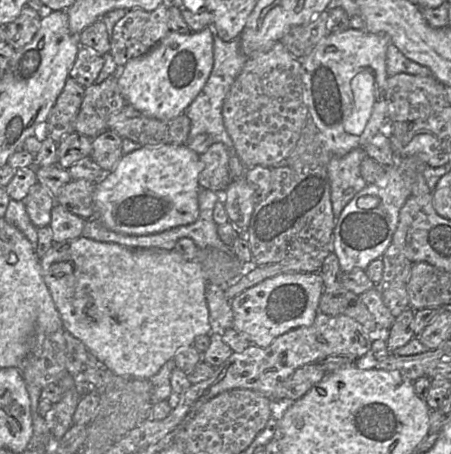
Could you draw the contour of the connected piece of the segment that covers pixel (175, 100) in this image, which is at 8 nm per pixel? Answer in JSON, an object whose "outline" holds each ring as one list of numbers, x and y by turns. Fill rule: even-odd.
{"outline":[[209,27,187,35,169,31,149,52,119,68,118,86,127,104,158,120,170,120,183,114,211,74,214,65,213,43]]}

